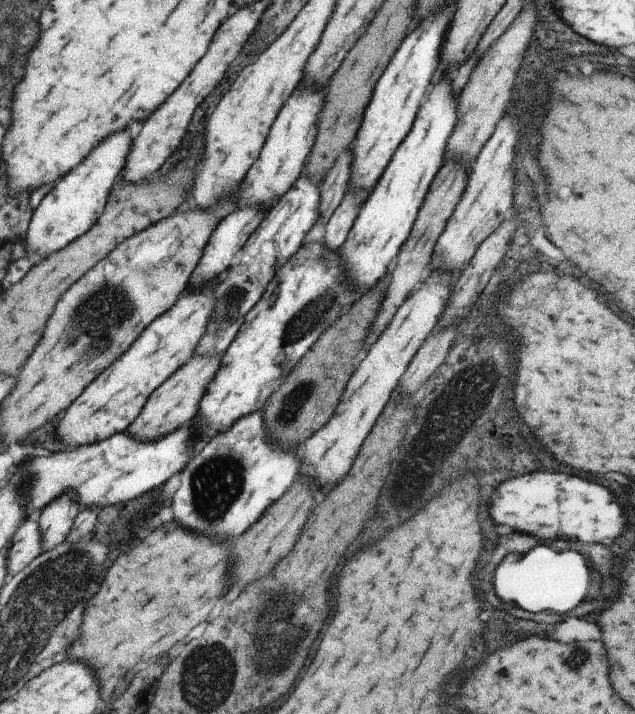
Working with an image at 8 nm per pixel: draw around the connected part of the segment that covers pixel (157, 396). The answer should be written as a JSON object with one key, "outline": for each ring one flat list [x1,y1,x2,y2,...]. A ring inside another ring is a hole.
{"outline":[[194,355,184,367,181,367,153,392,144,410,133,421,127,432,138,441,158,441,183,426,189,426,198,415,201,401,208,391,209,384,220,371,221,365,221,356]]}

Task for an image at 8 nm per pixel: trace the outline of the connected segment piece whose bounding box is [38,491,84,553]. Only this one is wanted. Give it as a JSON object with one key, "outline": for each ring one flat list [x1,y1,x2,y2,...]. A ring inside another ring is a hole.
{"outline":[[69,491,44,508,38,519,44,535,43,552,52,551,67,542,75,519,83,508,74,491]]}

